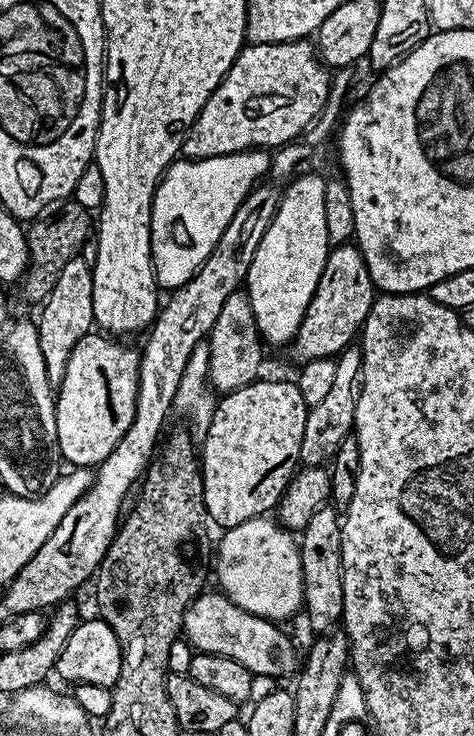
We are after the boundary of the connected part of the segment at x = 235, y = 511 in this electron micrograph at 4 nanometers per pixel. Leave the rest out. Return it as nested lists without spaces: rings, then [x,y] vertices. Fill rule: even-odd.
[[[257,378],[251,384],[219,397],[212,412],[212,425],[202,440],[202,471],[204,473],[204,505],[209,521],[221,524],[227,530],[255,516],[264,516],[277,507],[280,497],[288,489],[300,464],[302,430],[306,430],[306,418],[310,405],[300,393],[299,383],[288,380],[264,380]]]

